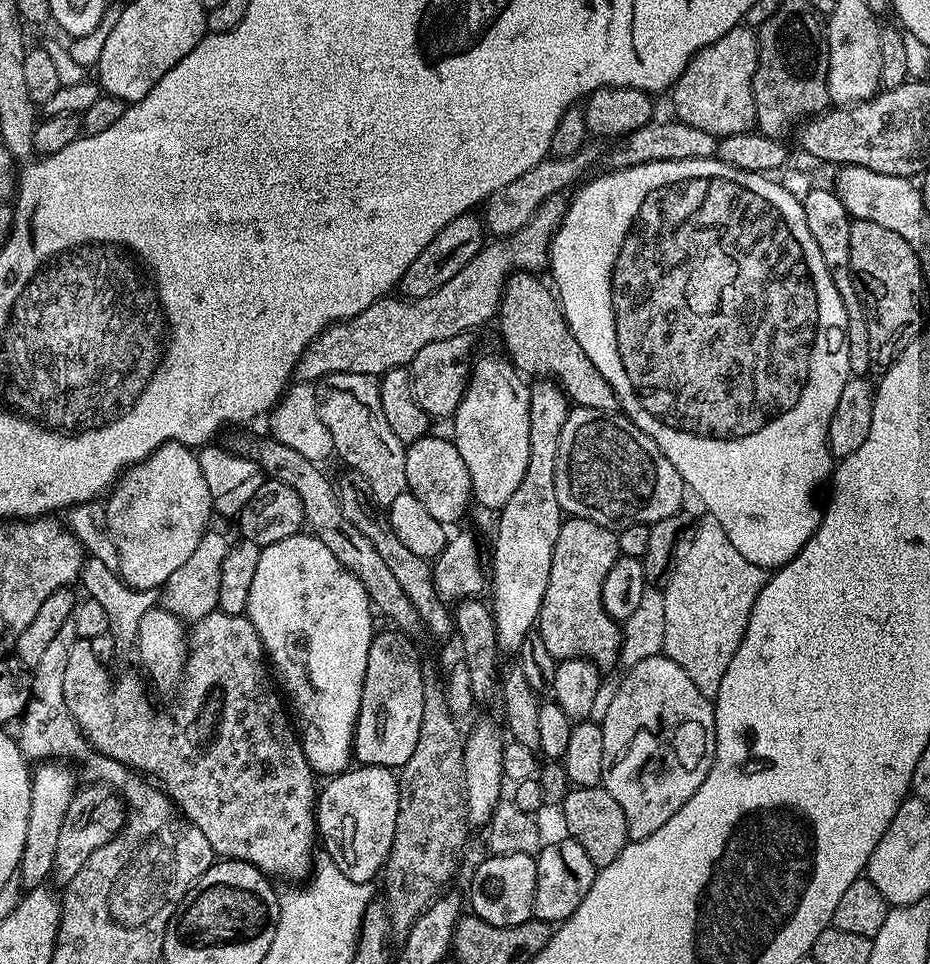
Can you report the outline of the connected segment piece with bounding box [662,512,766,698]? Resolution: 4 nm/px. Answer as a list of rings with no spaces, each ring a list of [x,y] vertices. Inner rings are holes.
[[[707,512],[701,516],[689,539],[688,553],[675,561],[662,588],[666,608],[663,655],[678,662],[704,696],[715,698],[722,674],[742,642],[766,572],[734,550],[718,518]]]

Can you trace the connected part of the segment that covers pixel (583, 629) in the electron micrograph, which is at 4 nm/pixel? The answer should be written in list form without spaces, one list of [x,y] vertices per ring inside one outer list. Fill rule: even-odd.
[[[573,516],[565,519],[558,530],[558,542],[554,542],[554,558],[550,562],[550,582],[546,582],[546,598],[542,598],[542,610],[538,621],[538,631],[542,642],[546,642],[546,650],[554,654],[559,662],[570,658],[593,660],[602,670],[616,668],[620,658],[621,625],[606,614],[602,606],[602,582],[606,582],[606,574],[610,574],[610,566],[614,566],[620,547],[616,541],[616,532],[606,526],[598,526],[598,522],[590,522],[586,518]]]

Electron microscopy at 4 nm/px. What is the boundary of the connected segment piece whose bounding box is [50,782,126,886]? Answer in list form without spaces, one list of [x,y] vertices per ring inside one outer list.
[[[103,782],[89,783],[89,788],[81,787],[70,802],[66,816],[59,831],[57,849],[54,851],[54,860],[51,879],[56,879],[60,886],[66,886],[86,866],[86,858],[94,854],[106,842],[110,842],[124,828],[126,819],[126,801],[110,784]]]

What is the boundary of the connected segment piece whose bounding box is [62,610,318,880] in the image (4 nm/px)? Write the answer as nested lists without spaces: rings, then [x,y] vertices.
[[[217,610],[206,614],[206,618],[197,620],[191,625],[188,662],[184,666],[184,679],[178,692],[180,697],[177,698],[176,705],[169,712],[162,713],[161,716],[155,716],[152,713],[152,704],[148,701],[147,694],[144,693],[145,681],[143,679],[140,681],[136,676],[120,676],[116,680],[116,685],[112,685],[112,676],[104,668],[107,668],[105,661],[94,658],[92,641],[77,638],[74,646],[70,646],[70,659],[66,665],[64,677],[62,677],[62,691],[66,698],[66,706],[69,708],[74,722],[79,726],[81,734],[84,735],[85,741],[95,751],[155,781],[166,793],[168,799],[176,805],[184,819],[194,826],[198,826],[198,830],[202,830],[202,834],[206,834],[206,842],[210,842],[212,851],[217,857],[225,860],[245,860],[248,864],[253,864],[260,869],[265,876],[269,878],[281,876],[284,880],[294,879],[304,867],[307,869],[313,863],[314,849],[318,844],[315,813],[318,795],[317,777],[314,775],[312,767],[308,765],[308,759],[300,745],[297,729],[286,711],[285,701],[282,699],[281,693],[274,687],[274,680],[270,675],[269,665],[266,663],[264,647],[258,638],[258,630],[254,630],[247,615],[235,616]]]

